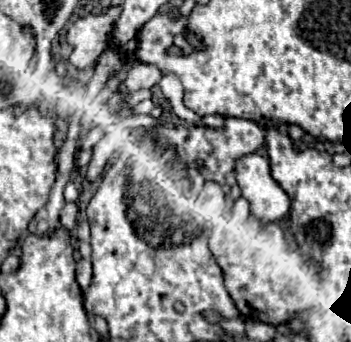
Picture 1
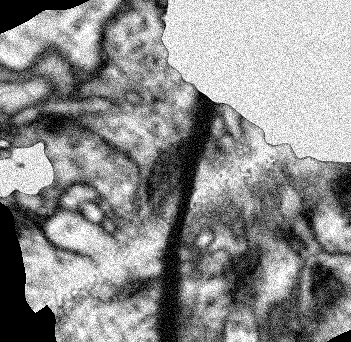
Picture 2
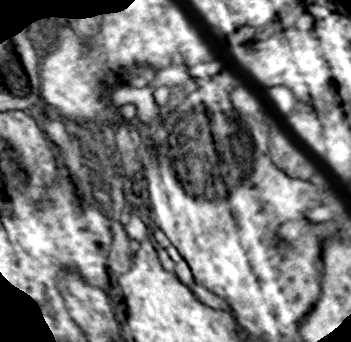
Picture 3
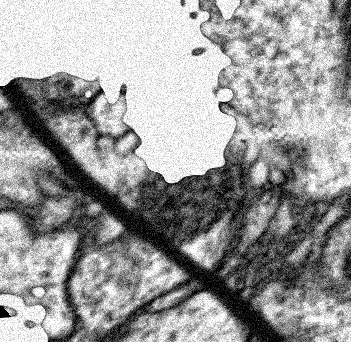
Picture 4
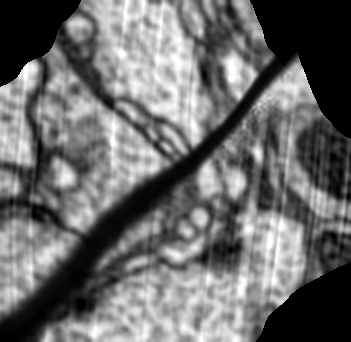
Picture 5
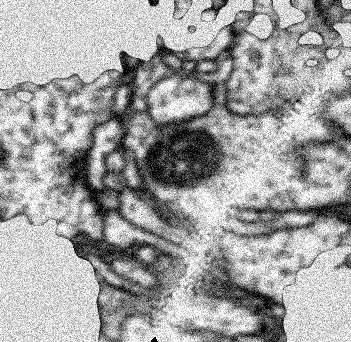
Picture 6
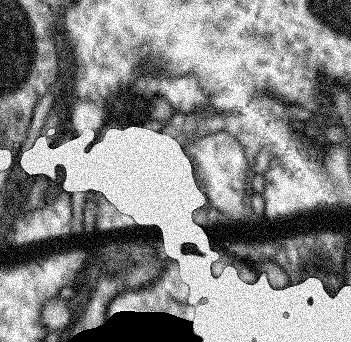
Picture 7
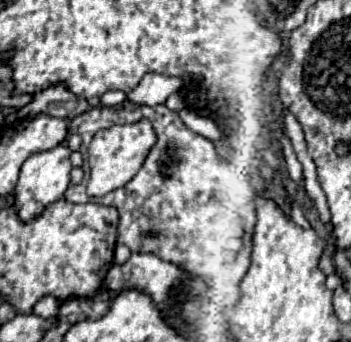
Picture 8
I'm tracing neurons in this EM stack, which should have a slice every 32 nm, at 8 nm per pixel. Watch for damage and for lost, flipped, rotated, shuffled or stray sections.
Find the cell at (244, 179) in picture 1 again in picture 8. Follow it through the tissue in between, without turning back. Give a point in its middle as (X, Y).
(42, 179)

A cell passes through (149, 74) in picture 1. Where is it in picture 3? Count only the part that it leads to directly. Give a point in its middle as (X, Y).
(144, 75)

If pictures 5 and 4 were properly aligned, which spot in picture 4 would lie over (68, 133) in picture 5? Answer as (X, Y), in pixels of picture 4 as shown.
(109, 269)

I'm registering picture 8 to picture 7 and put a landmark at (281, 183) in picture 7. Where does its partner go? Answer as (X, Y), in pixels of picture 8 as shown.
(55, 156)

